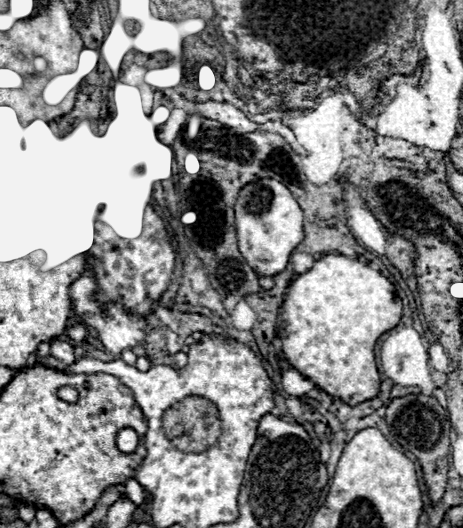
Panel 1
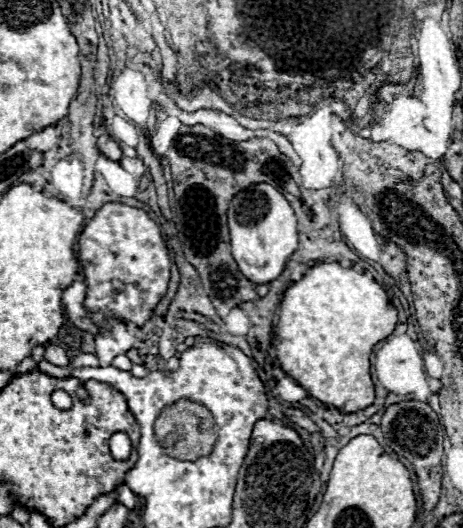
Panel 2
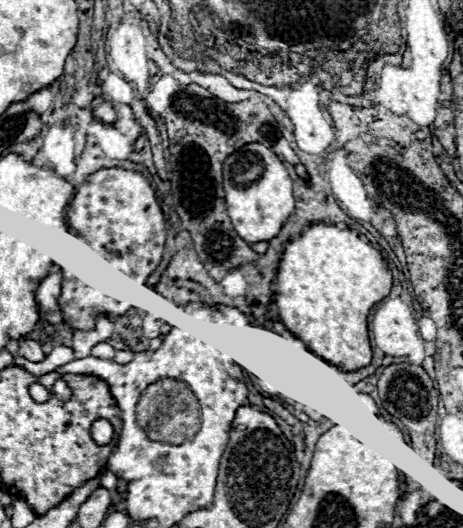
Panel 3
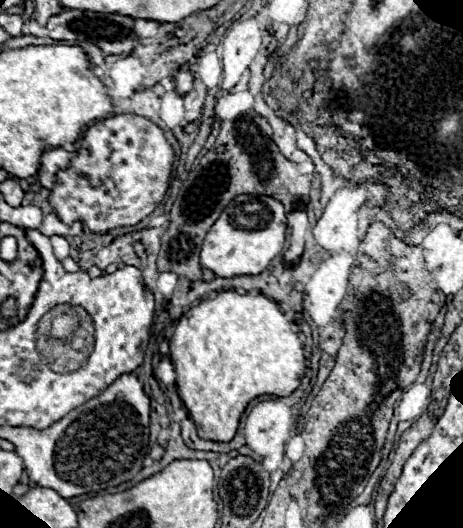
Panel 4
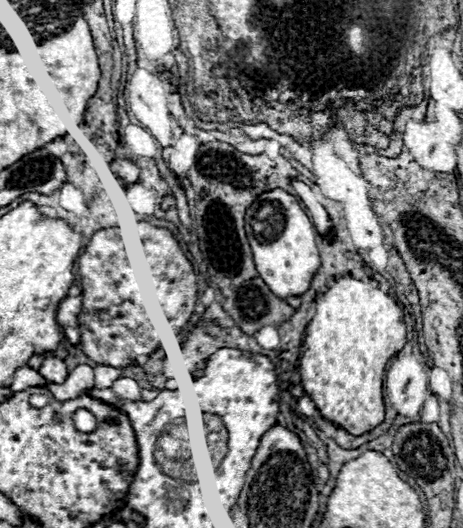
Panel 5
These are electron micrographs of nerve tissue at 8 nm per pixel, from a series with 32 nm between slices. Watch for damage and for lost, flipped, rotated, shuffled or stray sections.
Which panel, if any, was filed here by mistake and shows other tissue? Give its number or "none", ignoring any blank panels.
none

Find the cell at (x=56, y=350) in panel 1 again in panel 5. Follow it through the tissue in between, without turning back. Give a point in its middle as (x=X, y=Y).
(x=54, y=369)

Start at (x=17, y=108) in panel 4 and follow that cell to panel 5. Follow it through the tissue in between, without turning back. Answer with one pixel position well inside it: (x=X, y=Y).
(x=0, y=304)

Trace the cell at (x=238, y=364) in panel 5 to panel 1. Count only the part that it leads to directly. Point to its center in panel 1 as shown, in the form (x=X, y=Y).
(x=197, y=490)

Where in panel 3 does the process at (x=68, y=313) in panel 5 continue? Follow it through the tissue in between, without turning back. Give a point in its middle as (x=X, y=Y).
(x=49, y=291)

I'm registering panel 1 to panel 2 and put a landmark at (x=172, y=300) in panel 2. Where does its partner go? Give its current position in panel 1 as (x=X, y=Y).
(x=178, y=294)

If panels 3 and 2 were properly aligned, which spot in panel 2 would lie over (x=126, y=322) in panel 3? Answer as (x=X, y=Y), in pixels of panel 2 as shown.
(x=144, y=337)

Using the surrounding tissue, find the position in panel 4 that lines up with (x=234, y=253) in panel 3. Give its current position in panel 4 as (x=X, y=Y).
(x=186, y=261)

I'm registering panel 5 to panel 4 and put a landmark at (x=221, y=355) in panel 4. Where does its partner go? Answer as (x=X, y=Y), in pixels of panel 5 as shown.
(x=344, y=355)

